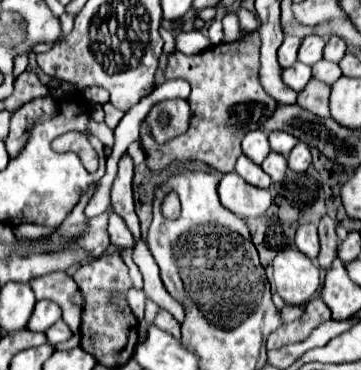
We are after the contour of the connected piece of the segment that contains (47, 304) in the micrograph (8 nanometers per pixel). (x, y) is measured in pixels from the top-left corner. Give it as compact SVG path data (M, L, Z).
M39 300L35 304L35 310L33 310L31 318L29 318L27 328L35 330L35 332L45 332L59 318L61 318L61 308L55 302L51 302L51 300Z

